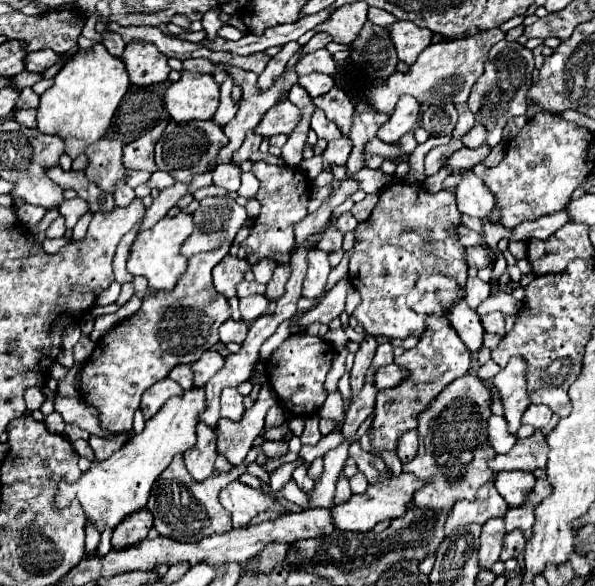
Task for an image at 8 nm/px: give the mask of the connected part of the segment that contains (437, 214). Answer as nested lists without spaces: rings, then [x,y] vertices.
[[[397,181],[379,193],[379,203],[367,221],[355,227],[355,245],[349,259],[349,281],[361,293],[361,305],[353,311],[359,325],[371,335],[385,335],[389,339],[405,339],[409,335],[421,337],[425,329],[425,317],[417,315],[405,305],[407,291],[413,289],[421,273],[439,273],[445,277],[455,277],[461,285],[467,281],[465,247],[455,235],[455,225],[461,223],[461,213],[457,211],[453,191],[441,189],[439,193],[429,193],[421,185],[409,185]]]

